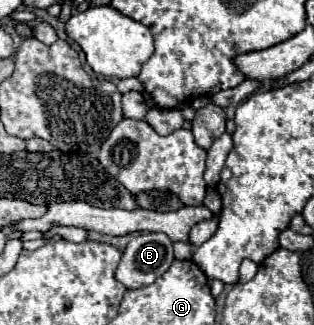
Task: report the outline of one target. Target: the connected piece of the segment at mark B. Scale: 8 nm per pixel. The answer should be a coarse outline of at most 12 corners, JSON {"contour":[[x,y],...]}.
{"contour":[[140,233],[124,249],[116,279],[154,283],[172,261],[164,233]]}

